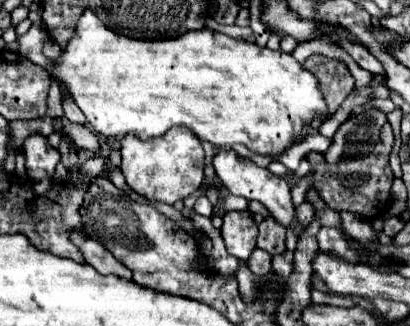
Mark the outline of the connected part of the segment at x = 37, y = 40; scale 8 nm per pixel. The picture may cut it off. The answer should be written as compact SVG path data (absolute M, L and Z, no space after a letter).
M34 23L27 33L18 35L17 43L21 56L27 57L34 64L37 64L49 73L53 70L53 61L47 58L43 52L43 44L47 38L47 33L41 23Z

